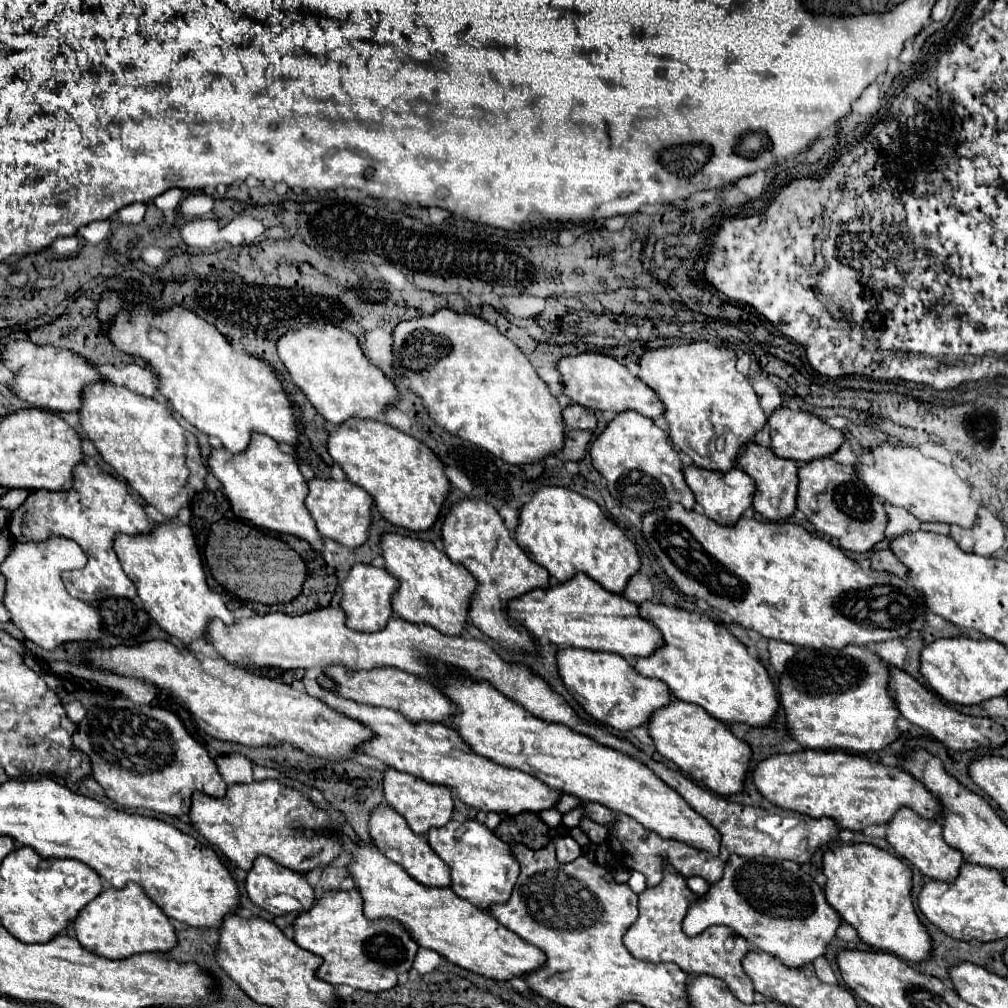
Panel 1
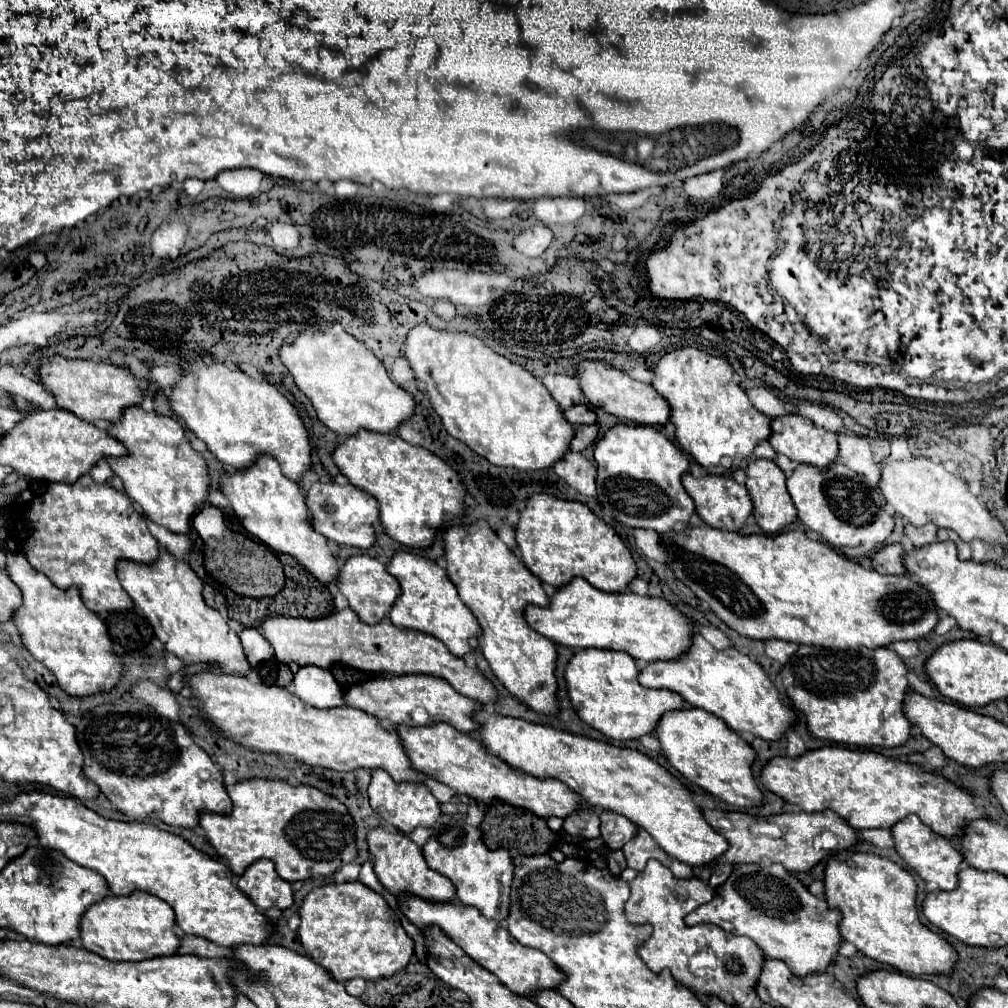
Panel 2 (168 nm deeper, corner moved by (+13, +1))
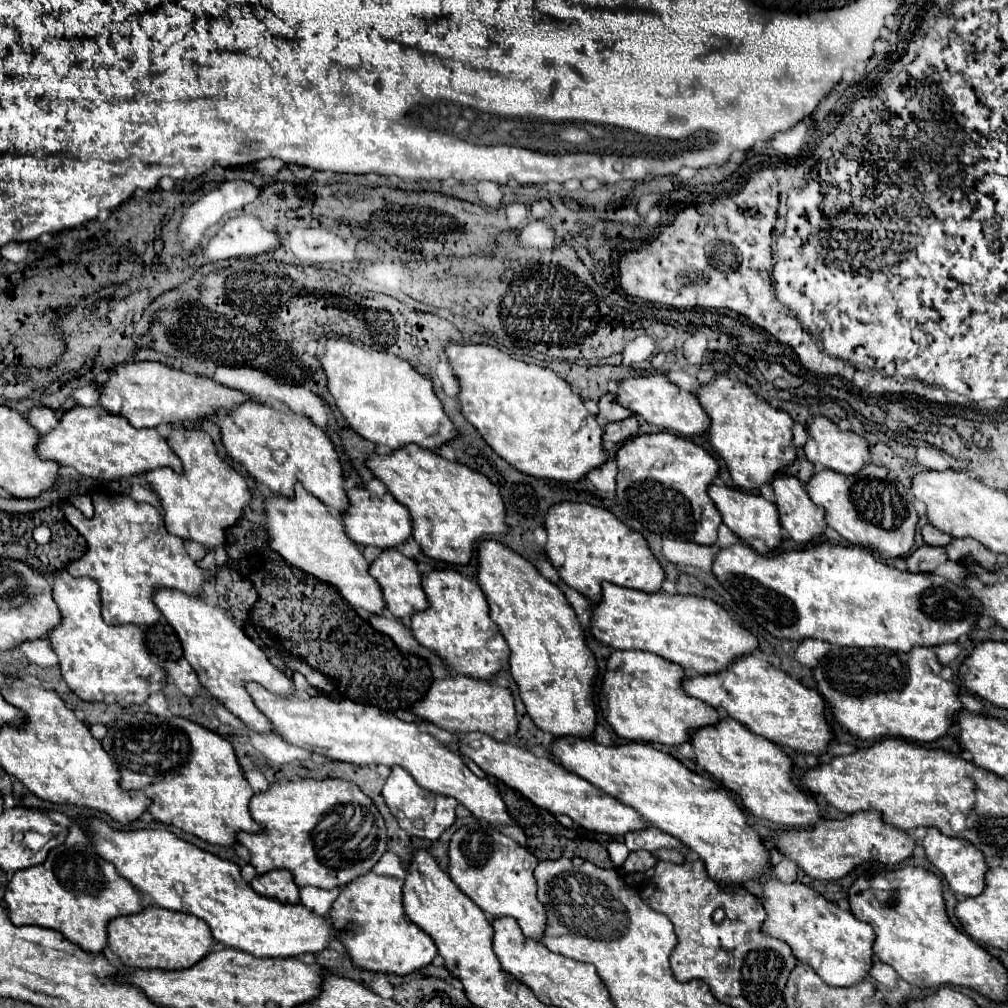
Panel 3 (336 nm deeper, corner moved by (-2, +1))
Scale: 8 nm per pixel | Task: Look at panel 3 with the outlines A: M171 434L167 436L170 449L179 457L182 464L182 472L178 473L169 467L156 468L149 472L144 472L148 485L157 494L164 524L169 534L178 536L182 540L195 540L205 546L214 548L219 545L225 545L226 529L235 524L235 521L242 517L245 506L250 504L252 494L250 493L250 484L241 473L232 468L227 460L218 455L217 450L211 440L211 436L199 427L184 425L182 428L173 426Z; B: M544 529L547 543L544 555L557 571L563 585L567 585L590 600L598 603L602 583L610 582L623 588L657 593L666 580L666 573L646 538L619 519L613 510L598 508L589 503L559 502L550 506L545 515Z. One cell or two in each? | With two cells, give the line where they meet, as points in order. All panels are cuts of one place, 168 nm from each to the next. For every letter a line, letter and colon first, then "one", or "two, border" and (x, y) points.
A: one
B: one

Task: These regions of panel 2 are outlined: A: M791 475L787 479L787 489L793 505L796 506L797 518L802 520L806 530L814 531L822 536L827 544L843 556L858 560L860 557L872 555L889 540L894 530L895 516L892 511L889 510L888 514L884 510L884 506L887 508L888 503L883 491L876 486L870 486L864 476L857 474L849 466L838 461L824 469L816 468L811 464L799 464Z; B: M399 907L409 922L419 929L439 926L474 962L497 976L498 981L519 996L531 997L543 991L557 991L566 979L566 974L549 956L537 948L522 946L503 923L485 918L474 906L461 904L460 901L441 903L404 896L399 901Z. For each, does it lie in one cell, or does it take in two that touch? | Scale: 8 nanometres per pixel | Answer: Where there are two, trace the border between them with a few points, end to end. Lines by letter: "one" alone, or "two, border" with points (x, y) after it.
A: one
B: one

